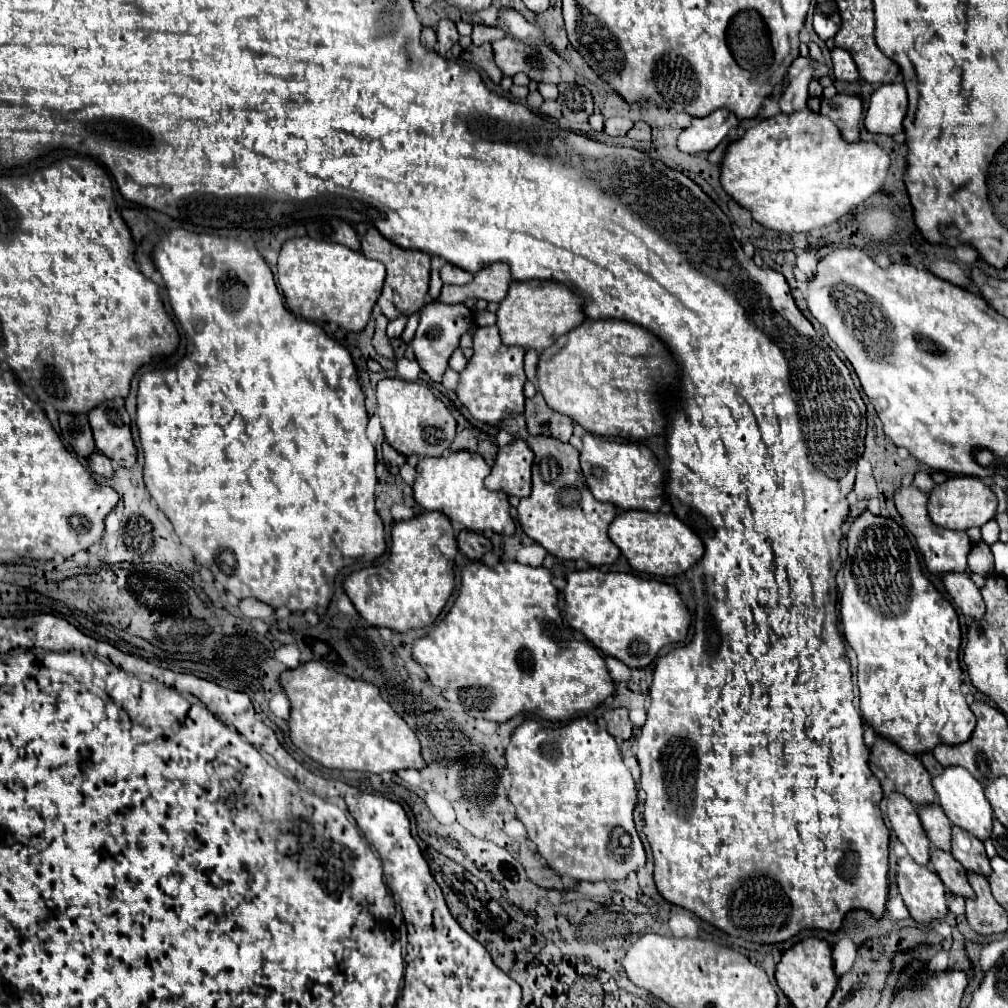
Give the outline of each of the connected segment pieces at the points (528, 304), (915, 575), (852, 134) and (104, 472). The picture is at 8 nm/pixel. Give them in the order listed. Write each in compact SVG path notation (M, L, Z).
M511 282L507 296L499 302L497 328L505 346L523 346L541 352L551 346L555 338L567 334L571 328L585 320L581 310L581 298L575 296L559 282Z
M865 510L853 520L847 532L847 560L843 566L845 588L841 592L843 636L857 654L859 708L873 730L909 754L933 750L939 742L965 742L973 728L975 716L967 706L961 690L961 666L957 660L961 646L961 628L957 612L949 600L927 580L921 570L905 530L885 516Z
M837 94L831 100L823 98L821 100L821 114L829 116L837 124L837 128L841 130L841 134L847 142L859 140L859 124L861 124L863 106L857 96Z
M95 450L89 458L87 458L87 462L89 462L89 468L95 472L95 474L99 474L99 476L111 476L115 470L113 470L113 464L111 464L111 460L105 456L105 454L101 454L99 450Z

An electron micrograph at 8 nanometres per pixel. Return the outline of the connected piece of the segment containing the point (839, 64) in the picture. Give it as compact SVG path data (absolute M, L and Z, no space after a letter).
M833 48L831 50L831 60L833 60L833 72L837 80L843 82L855 82L859 78L859 70L851 58L851 54L843 48Z

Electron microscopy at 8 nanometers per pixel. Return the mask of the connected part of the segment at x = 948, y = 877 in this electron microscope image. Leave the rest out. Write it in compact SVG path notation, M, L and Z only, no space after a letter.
M933 848L929 866L941 876L947 890L963 898L973 898L973 888L967 882L967 870L951 856L951 852Z

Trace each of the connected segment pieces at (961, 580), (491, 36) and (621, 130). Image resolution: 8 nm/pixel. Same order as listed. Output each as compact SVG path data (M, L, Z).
M947 572L943 574L943 584L955 602L955 606L969 618L981 618L985 614L985 604L979 588L971 580L969 572Z
M475 24L473 26L473 44L485 44L485 42L495 42L499 38L503 38L505 34L501 34L499 28L493 28L493 26L485 26L485 24Z
M607 118L605 120L605 132L609 136L623 136L631 126L633 122L629 118Z

